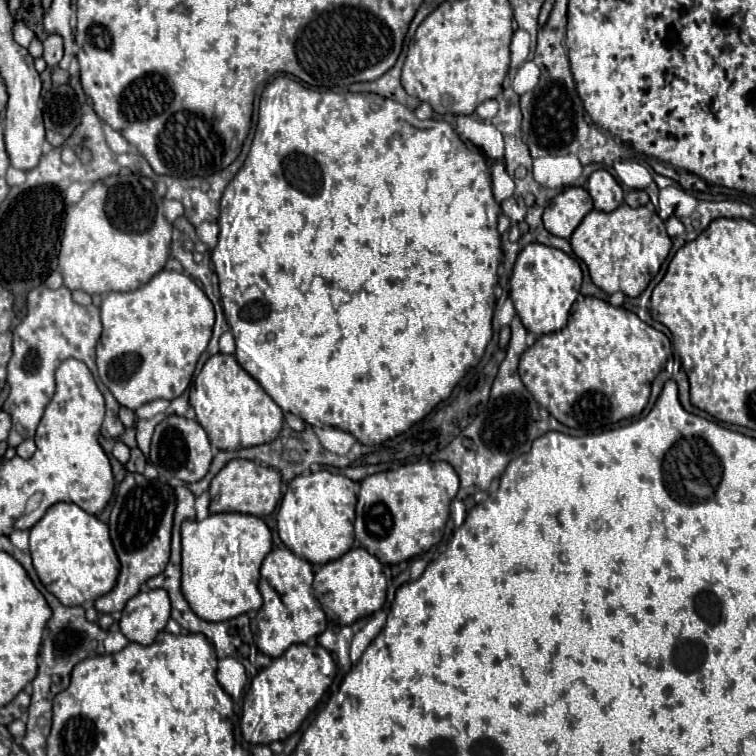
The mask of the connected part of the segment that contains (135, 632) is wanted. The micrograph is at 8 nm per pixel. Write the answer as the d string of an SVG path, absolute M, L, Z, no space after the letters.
M145 590L127 602L119 626L129 642L149 646L167 626L169 616L169 594L165 590Z

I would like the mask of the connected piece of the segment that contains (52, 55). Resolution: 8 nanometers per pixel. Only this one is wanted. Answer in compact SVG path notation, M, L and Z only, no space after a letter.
M49 36L43 42L43 60L47 62L49 68L57 66L59 60L63 58L63 40L61 36Z

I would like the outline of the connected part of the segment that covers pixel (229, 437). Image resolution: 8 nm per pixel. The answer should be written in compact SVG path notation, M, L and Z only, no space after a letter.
M211 356L189 386L189 396L197 414L197 422L205 428L213 448L217 450L239 450L267 444L275 440L283 428L281 408L253 376L237 364L235 356Z

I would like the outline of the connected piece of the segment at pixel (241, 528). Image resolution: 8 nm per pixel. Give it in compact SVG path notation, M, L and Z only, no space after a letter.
M211 514L205 520L185 520L181 526L183 580L181 592L191 610L207 622L225 622L251 610L259 610L259 568L271 552L267 524L251 514Z

